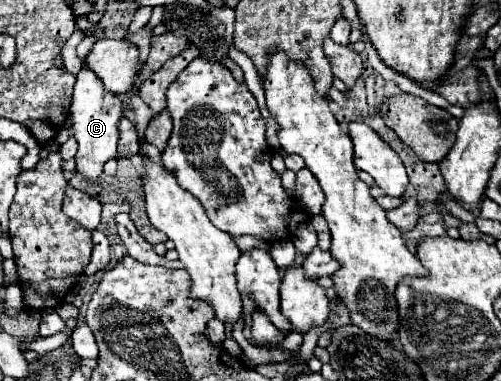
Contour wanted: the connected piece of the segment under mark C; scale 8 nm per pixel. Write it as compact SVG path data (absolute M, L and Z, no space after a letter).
M83 67L77 75L77 83L73 89L73 101L69 109L69 119L73 125L69 131L79 143L79 149L75 155L75 163L77 163L75 171L81 173L91 183L99 183L105 161L117 157L117 135L119 135L117 123L123 115L121 109L123 109L123 103L99 83L99 77L95 77L93 71Z

